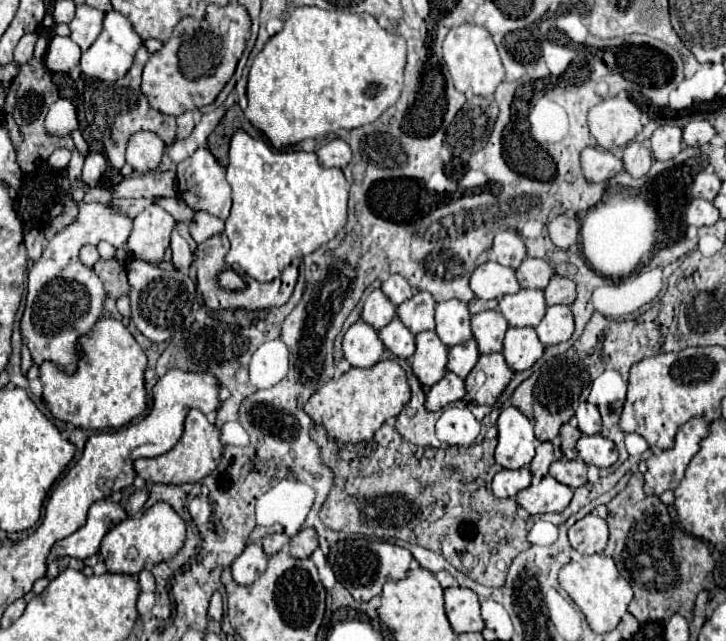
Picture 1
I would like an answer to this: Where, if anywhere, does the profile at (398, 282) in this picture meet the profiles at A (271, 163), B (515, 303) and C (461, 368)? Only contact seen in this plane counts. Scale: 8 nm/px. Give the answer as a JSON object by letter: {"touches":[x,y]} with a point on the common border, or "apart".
{"A":"apart","B":"apart","C":"apart"}

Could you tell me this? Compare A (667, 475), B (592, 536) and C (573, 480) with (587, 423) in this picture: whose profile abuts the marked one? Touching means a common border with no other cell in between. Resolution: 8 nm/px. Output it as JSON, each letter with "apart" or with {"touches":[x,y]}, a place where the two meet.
{"A":"apart","B":"apart","C":"apart"}

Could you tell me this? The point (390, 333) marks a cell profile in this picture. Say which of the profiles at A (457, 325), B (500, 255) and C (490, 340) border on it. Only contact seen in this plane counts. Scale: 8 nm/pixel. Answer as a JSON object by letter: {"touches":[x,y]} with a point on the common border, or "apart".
{"A":"apart","B":"apart","C":"apart"}

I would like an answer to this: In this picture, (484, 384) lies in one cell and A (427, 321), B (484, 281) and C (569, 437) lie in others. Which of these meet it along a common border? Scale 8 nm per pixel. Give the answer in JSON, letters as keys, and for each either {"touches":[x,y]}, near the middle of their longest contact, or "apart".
{"A":"apart","B":"apart","C":"apart"}

